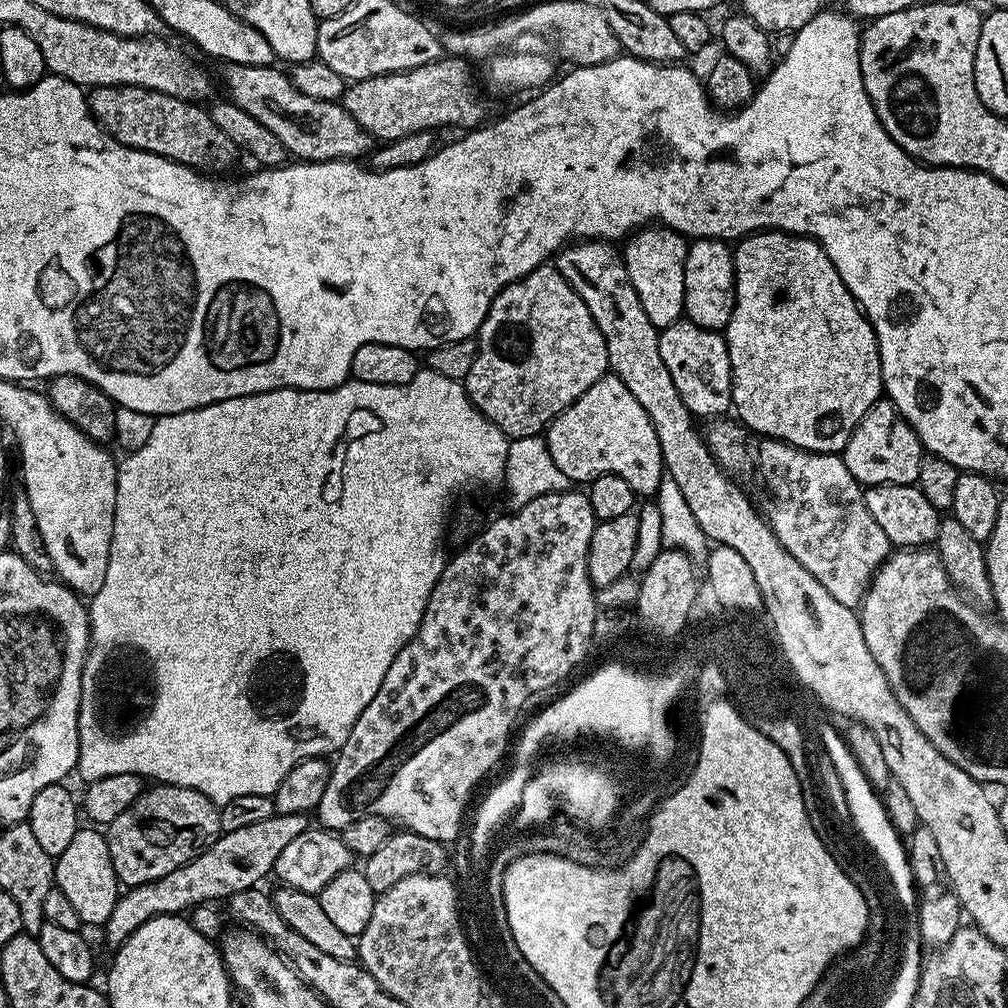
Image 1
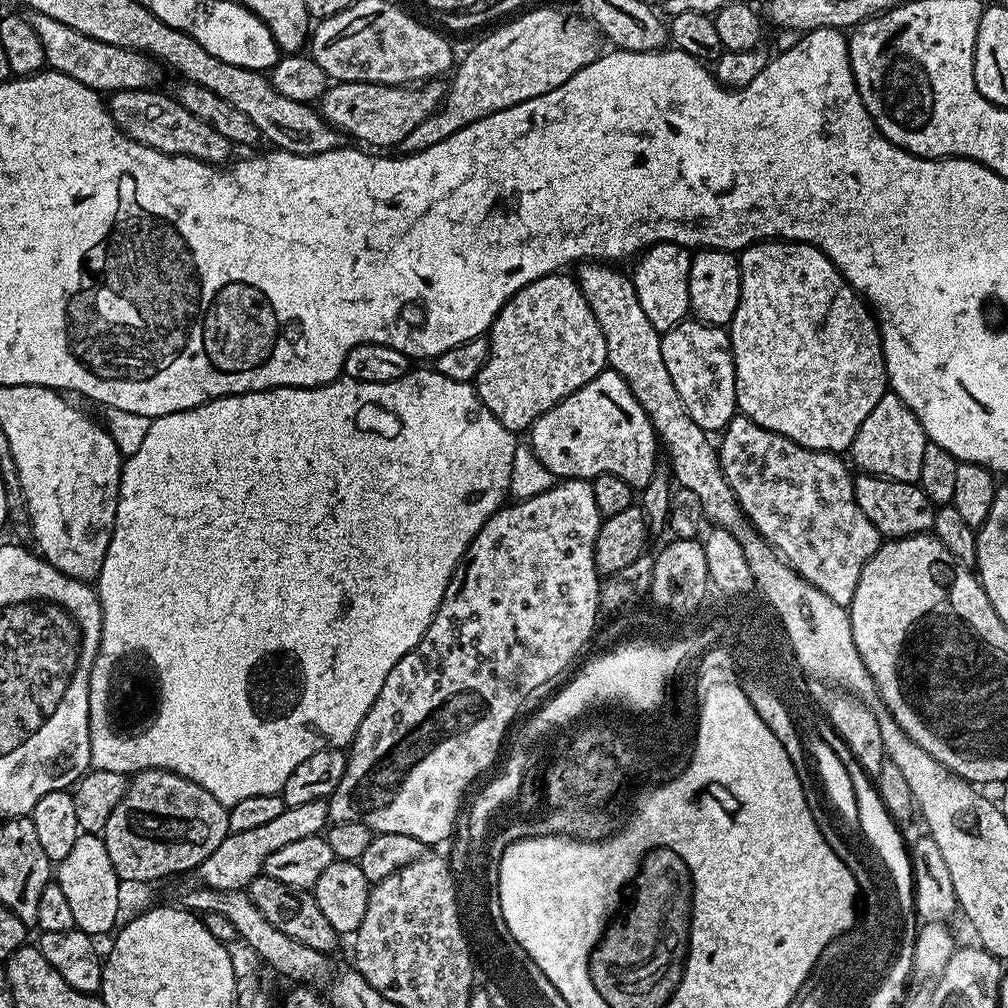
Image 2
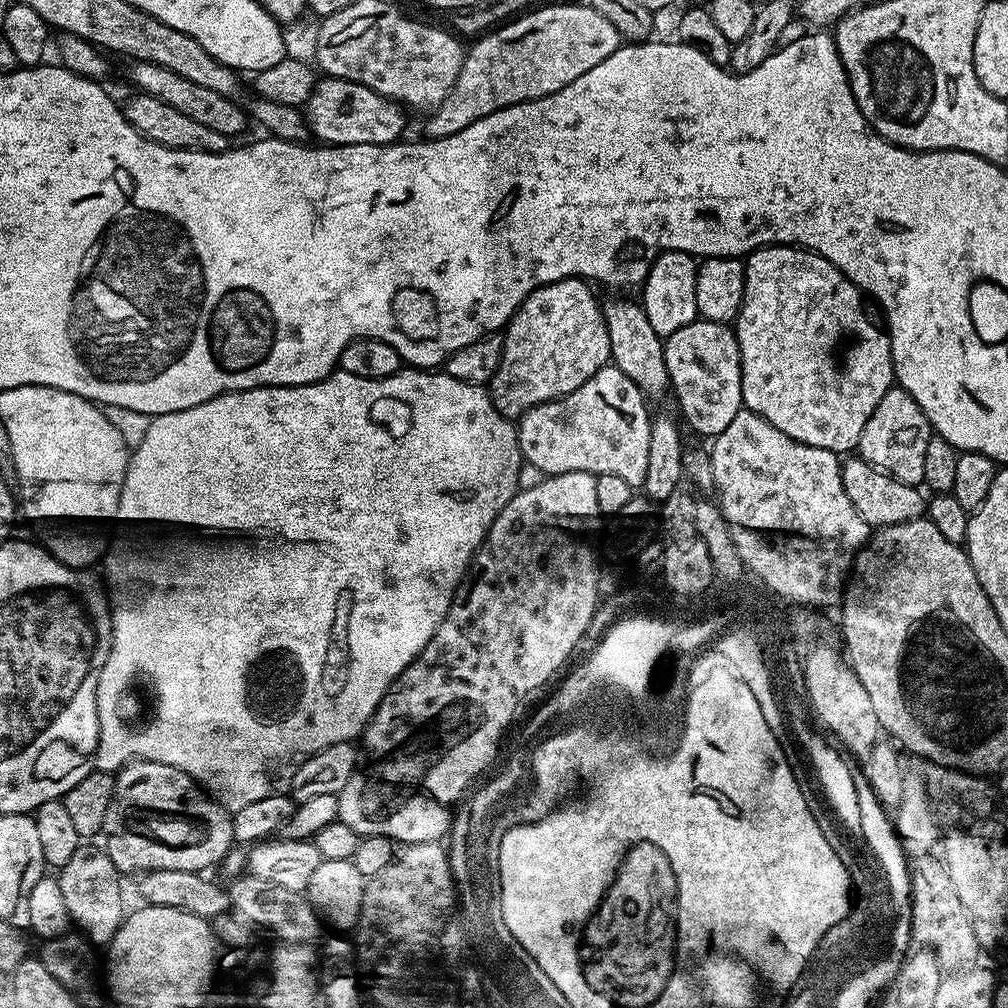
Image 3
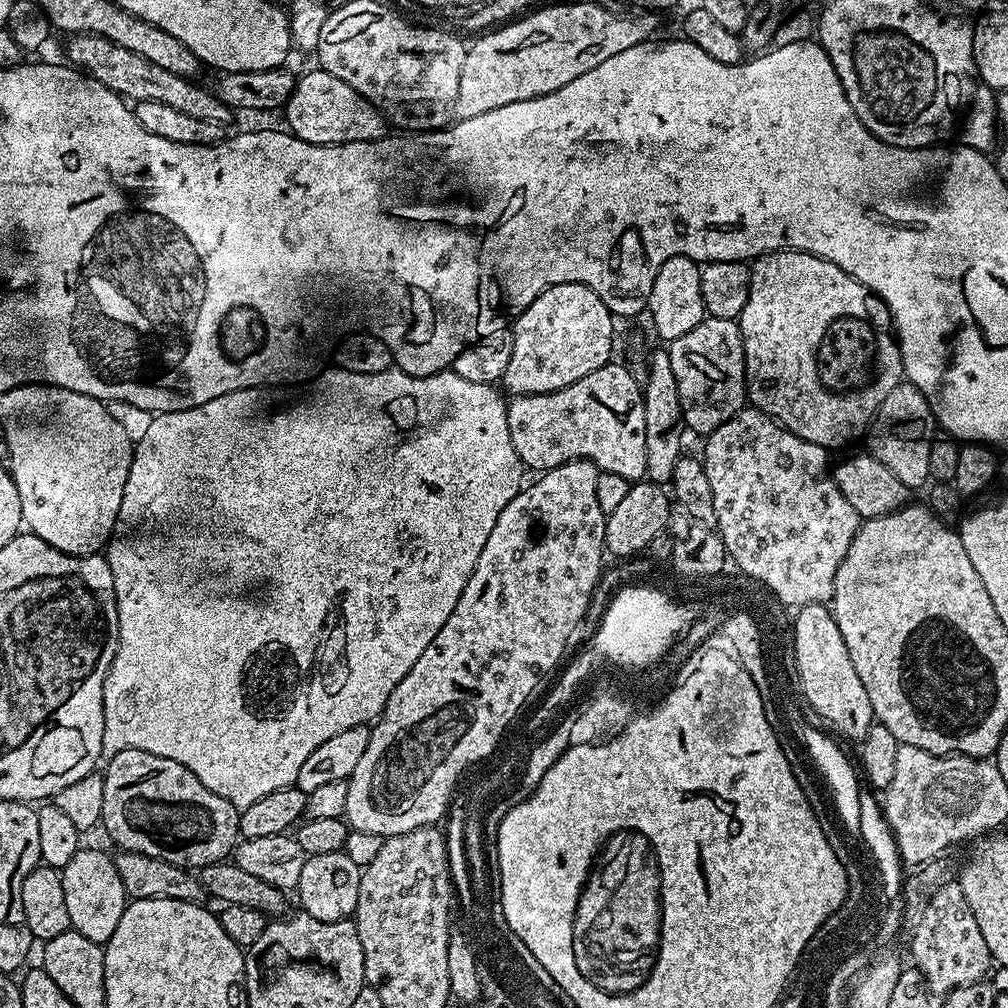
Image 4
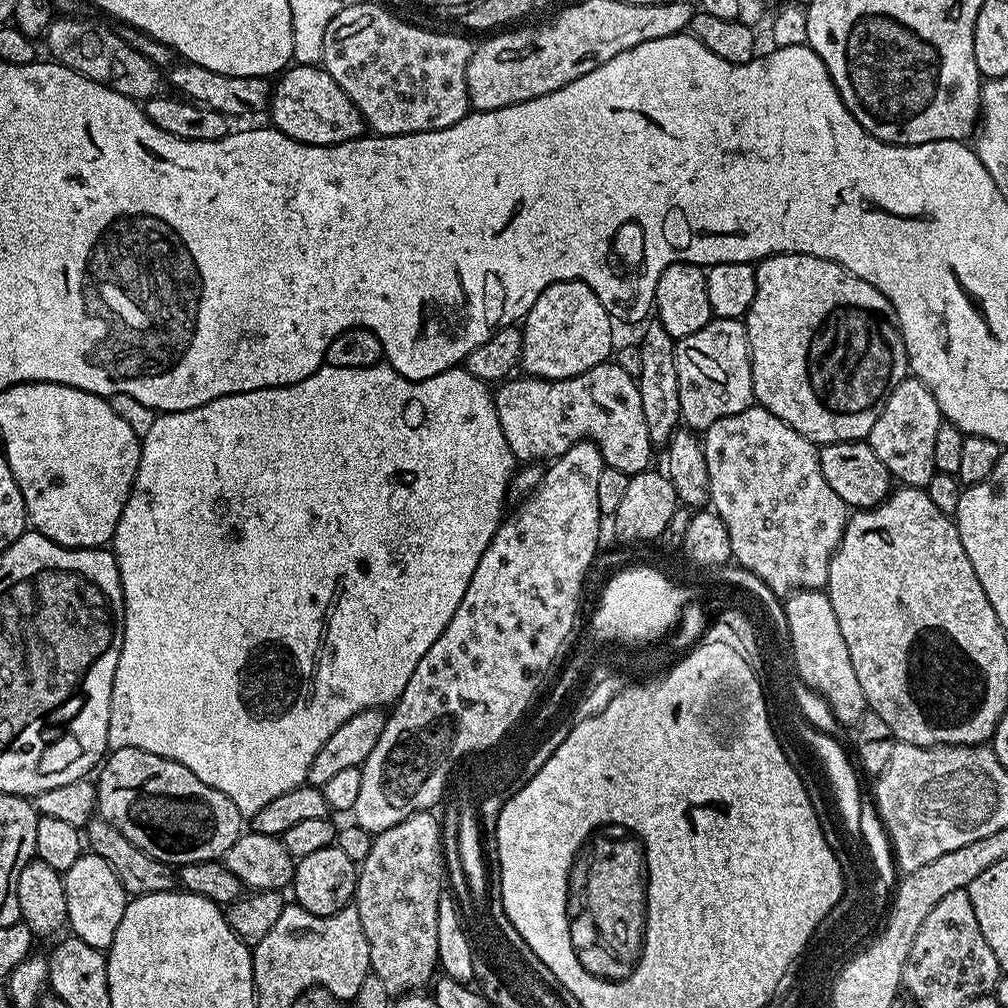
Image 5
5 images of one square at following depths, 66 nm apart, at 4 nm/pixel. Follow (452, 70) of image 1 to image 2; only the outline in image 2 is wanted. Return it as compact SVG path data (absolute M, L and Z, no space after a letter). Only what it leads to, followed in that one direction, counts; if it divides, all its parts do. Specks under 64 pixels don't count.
M336 82L318 101L319 111L333 128L345 137L353 136L361 145L373 144L376 150L399 146L421 122L437 111L442 92L432 86L393 86L366 82Z

